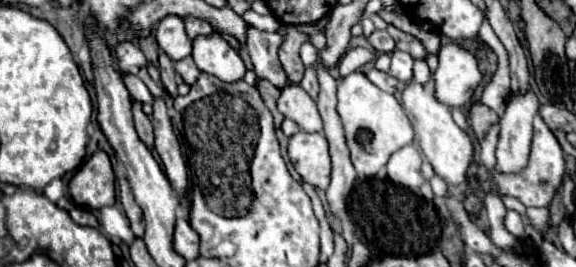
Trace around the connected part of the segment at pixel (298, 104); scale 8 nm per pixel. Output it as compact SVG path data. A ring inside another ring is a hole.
M287 86L277 100L277 108L283 116L291 118L305 132L323 130L323 122L321 122L317 104L301 86Z

